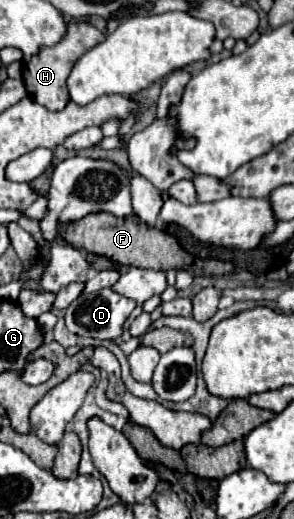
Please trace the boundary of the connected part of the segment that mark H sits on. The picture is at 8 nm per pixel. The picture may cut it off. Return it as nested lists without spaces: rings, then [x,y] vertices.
[[[86,21],[68,23],[66,35],[62,37],[60,43],[56,43],[52,47],[42,47],[36,55],[32,55],[30,61],[24,63],[22,79],[24,79],[28,97],[34,99],[36,103],[44,105],[50,111],[62,111],[66,107],[66,103],[70,101],[70,97],[66,93],[66,77],[70,75],[70,65],[74,65],[74,61],[78,61],[78,57],[82,57],[82,53],[86,53],[94,45],[102,43],[104,37],[106,35],[102,31],[98,31],[94,25],[90,25]]]

